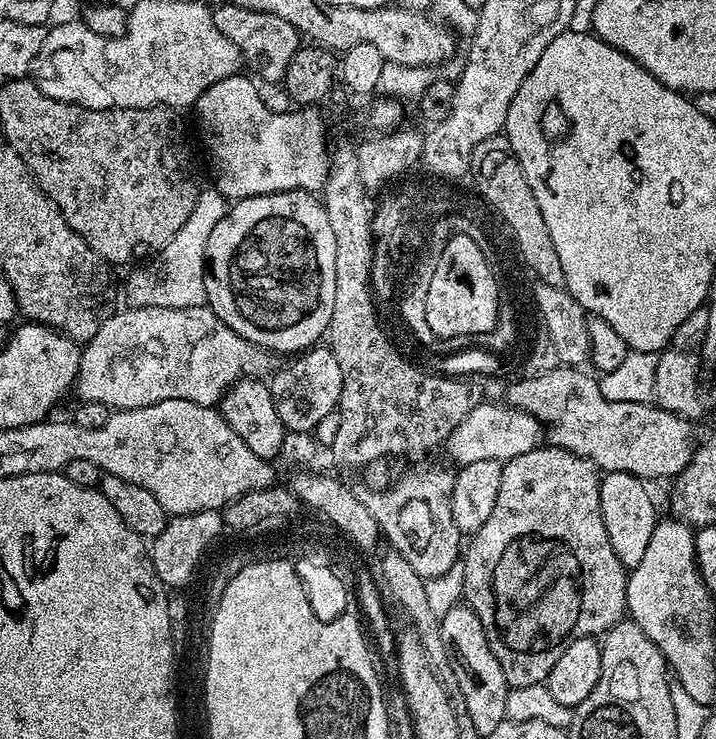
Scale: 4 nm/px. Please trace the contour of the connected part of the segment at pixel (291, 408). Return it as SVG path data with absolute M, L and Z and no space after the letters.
M313 346L289 360L292 361L285 368L275 369L270 380L274 410L278 410L278 418L282 418L287 431L315 433L318 422L322 422L326 414L337 411L340 403L342 370L338 358L334 358L332 349L327 346Z

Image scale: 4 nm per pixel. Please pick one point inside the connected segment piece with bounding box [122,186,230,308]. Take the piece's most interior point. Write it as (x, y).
(177, 281)

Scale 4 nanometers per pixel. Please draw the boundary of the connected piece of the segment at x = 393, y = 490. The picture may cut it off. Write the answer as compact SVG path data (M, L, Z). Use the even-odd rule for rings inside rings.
M420 468L406 473L385 492L375 492L372 488L356 492L358 502L370 510L370 518L379 526L383 539L392 543L391 551L402 554L414 572L425 580L448 573L462 556L462 533L450 510L455 478L453 469Z

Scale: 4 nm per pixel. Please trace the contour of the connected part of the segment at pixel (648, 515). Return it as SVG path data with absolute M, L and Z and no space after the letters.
M606 472L600 478L602 522L606 522L606 534L610 534L610 546L614 548L614 554L628 570L642 562L646 546L650 546L650 534L654 534L658 523L656 504L648 488L645 481L625 472Z

